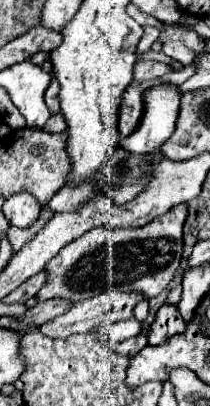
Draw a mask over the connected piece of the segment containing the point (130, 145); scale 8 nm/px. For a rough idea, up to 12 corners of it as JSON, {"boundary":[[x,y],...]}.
{"boundary":[[177,85],[145,93],[141,125],[121,141],[135,155],[161,147],[175,129]]}

